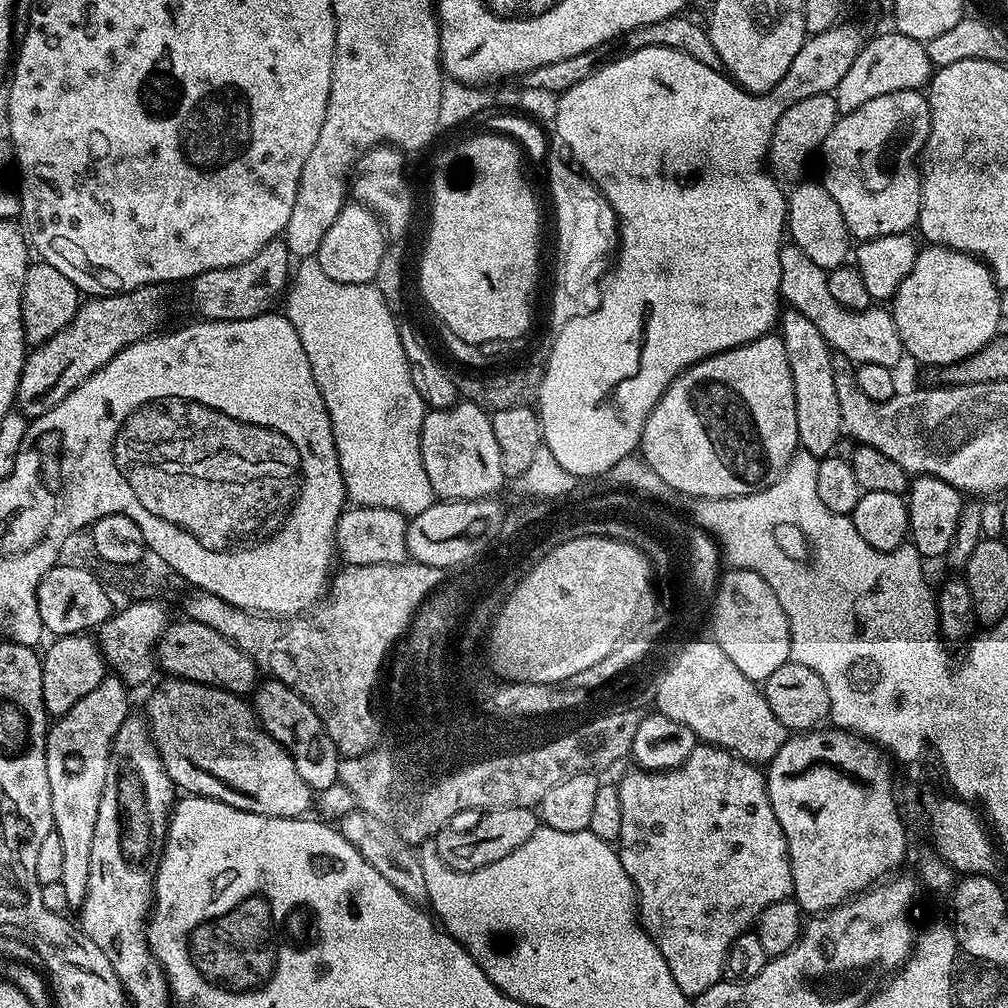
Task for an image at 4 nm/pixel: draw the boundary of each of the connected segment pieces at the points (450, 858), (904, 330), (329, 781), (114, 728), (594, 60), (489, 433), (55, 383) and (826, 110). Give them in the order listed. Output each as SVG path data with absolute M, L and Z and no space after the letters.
M494 808L481 816L484 817L474 821L469 828L446 826L436 833L436 849L446 866L459 872L490 866L490 862L498 862L498 858L506 858L506 854L518 850L518 846L522 846L522 842L526 842L538 827L537 813L531 808Z
M921 247L914 270L906 274L890 301L894 326L898 326L905 353L920 364L943 366L956 364L982 350L1001 331L1000 293L992 269L983 260L952 248Z
M271 678L257 683L250 696L250 703L260 727L269 732L294 758L302 782L312 787L313 793L334 786L340 778L341 755L334 746L330 734L322 726L318 714L294 690L286 687L281 680Z
M115 674L105 675L102 682L98 682L98 686L94 686L94 690L90 690L90 694L86 694L86 698L82 698L78 702L74 702L74 706L70 706L70 710L64 716L59 717L49 727L48 735L44 742L44 753L46 754L46 778L50 778L50 806L52 807L52 826L58 834L58 838L62 838L62 847L64 847L64 859L62 869L62 887L66 889L66 902L69 909L78 910L84 904L86 898L86 890L90 882L90 850L94 846L94 825L98 823L98 806L102 802L102 794L106 786L106 770L110 762L110 754L112 753L112 743L118 734L118 730L122 726L122 722L128 719L130 709L128 709L129 689L120 680L120 677Z
M677 14L670 18L662 18L662 22L650 22L646 26L638 26L634 30L602 42L582 54L574 54L574 58L562 58L558 62L550 62L550 66L538 66L538 70L524 73L522 84L526 88L550 90L559 94L570 90L570 86L578 86L578 82L582 82L582 78L590 78L590 74L597 68L602 68L605 64L613 64L615 60L622 59L626 53L637 52L643 48L678 50L690 58L695 58L697 62L702 62L702 66L710 66L710 70L718 72L722 69L722 58L718 58L718 50L714 50L714 42L710 42L707 27L701 21L699 24L698 21L691 20L688 14Z
M457 402L450 408L424 413L420 435L422 466L430 478L433 497L445 500L487 500L506 483L498 438L494 438L492 417L476 404Z
M149 286L135 288L132 292L122 292L114 296L85 299L74 314L74 318L70 318L70 322L62 326L62 330L58 330L54 338L50 338L44 344L35 345L24 357L24 369L16 391L15 407L18 411L26 418L35 418L54 410L54 406L58 406L58 402L62 402L66 394L70 394L79 384L86 382L90 374L106 366L110 358L117 356L126 346L153 335L159 329L156 327L164 320L164 300L160 297L160 292L159 287Z
M823 92L822 94L814 94L810 98L802 98L802 102L794 102L794 106L787 108L774 126L774 134L768 144L766 157L771 171L781 181L803 181L805 179L804 171L807 170L812 155L815 152L817 155L823 149L824 140L830 134L832 127L836 125L837 119L835 95Z

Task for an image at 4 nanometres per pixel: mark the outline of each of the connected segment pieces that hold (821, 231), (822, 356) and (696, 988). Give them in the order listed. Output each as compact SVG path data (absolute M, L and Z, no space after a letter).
M797 183L793 187L796 189L787 193L786 232L791 243L800 247L811 260L818 262L818 266L822 266L826 270L836 268L849 259L848 240L850 241L850 233L842 218L842 210L838 210L838 202L834 202L834 198L830 198L823 183L808 183Z
M791 310L779 317L778 335L786 346L786 358L794 378L794 414L798 418L800 448L818 458L831 456L842 437L842 410L838 410L838 393L834 390L832 348L806 314Z
M700 742L682 766L665 772L635 771L618 780L622 798L620 861L636 887L641 924L666 958L678 990L695 998L721 983L730 942L749 931L766 906L792 896L788 843L768 797L765 773L725 748Z

